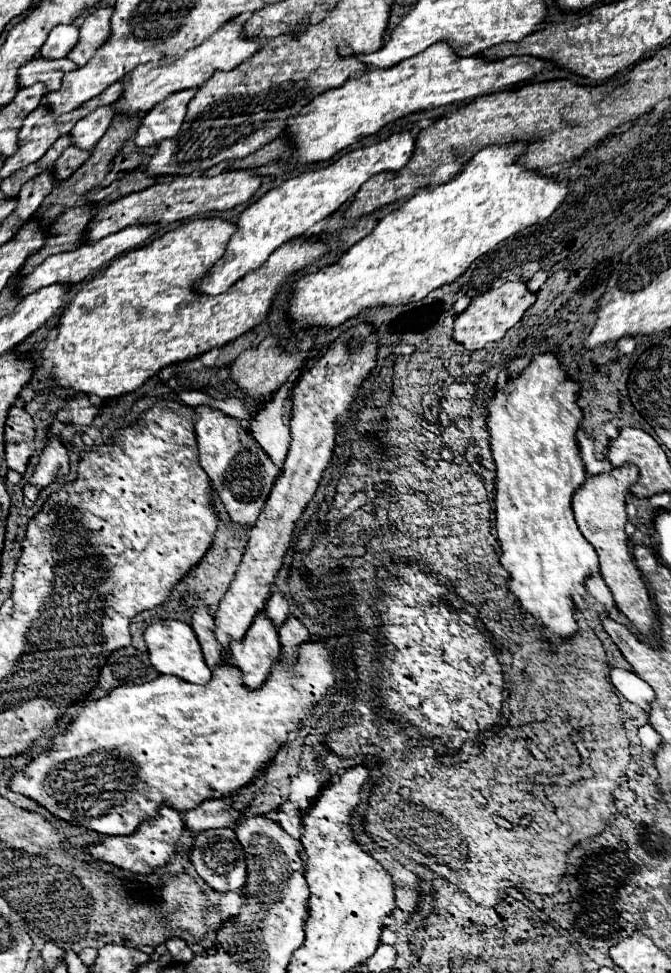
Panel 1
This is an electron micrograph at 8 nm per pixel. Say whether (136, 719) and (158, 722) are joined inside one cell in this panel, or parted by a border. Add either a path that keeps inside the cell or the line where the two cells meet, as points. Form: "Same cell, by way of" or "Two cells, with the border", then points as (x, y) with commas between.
Same cell, by way of (147, 727)

